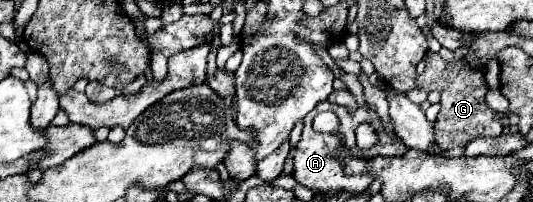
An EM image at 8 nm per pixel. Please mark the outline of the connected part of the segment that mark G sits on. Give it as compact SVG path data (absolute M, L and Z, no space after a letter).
M428 53L424 57L426 69L422 75L418 75L416 85L418 89L442 91L442 109L438 113L436 121L436 143L440 149L452 149L452 147L464 147L468 141L484 135L484 137L498 137L502 133L502 123L496 117L496 113L486 105L484 95L488 91L488 83L484 81L482 71L474 71L464 63L464 59L444 61L438 53Z

